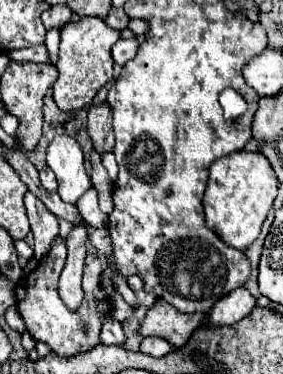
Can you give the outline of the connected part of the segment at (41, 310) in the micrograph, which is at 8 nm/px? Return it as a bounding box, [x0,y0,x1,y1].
[17,237,111,357]

